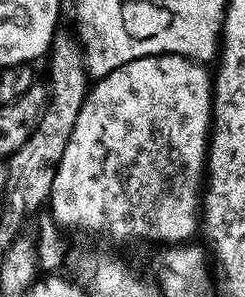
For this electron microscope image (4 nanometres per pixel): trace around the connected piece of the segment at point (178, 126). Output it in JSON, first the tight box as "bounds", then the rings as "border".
{"bounds":[48,53,213,243],"border":[[[162,53],[160,57],[140,57],[106,77],[100,78],[85,94],[83,107],[79,107],[79,119],[75,119],[75,129],[63,147],[63,157],[55,171],[55,183],[49,192],[48,208],[58,226],[69,229],[106,229],[113,237],[134,237],[137,241],[165,241],[161,243],[185,243],[192,233],[199,229],[199,210],[203,196],[203,178],[207,173],[207,146],[211,132],[213,114],[213,77],[204,64],[179,57],[175,53]]]}

